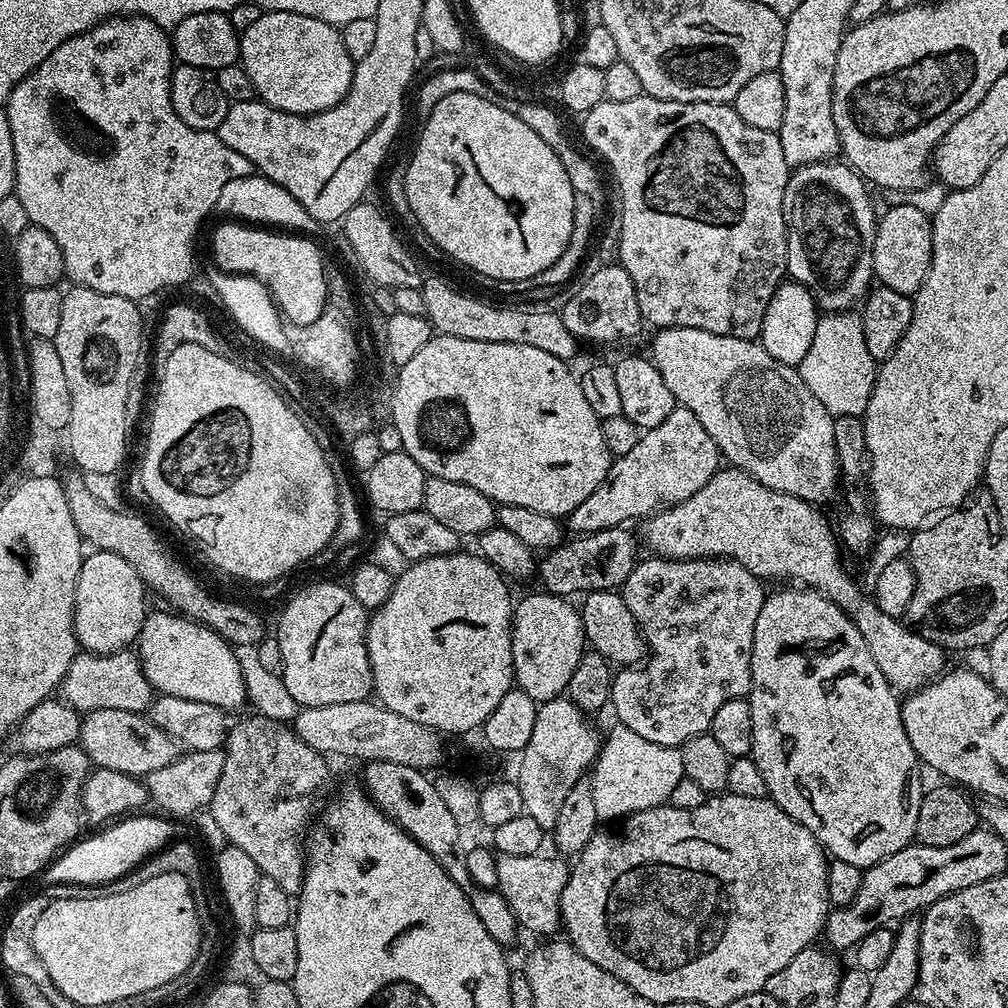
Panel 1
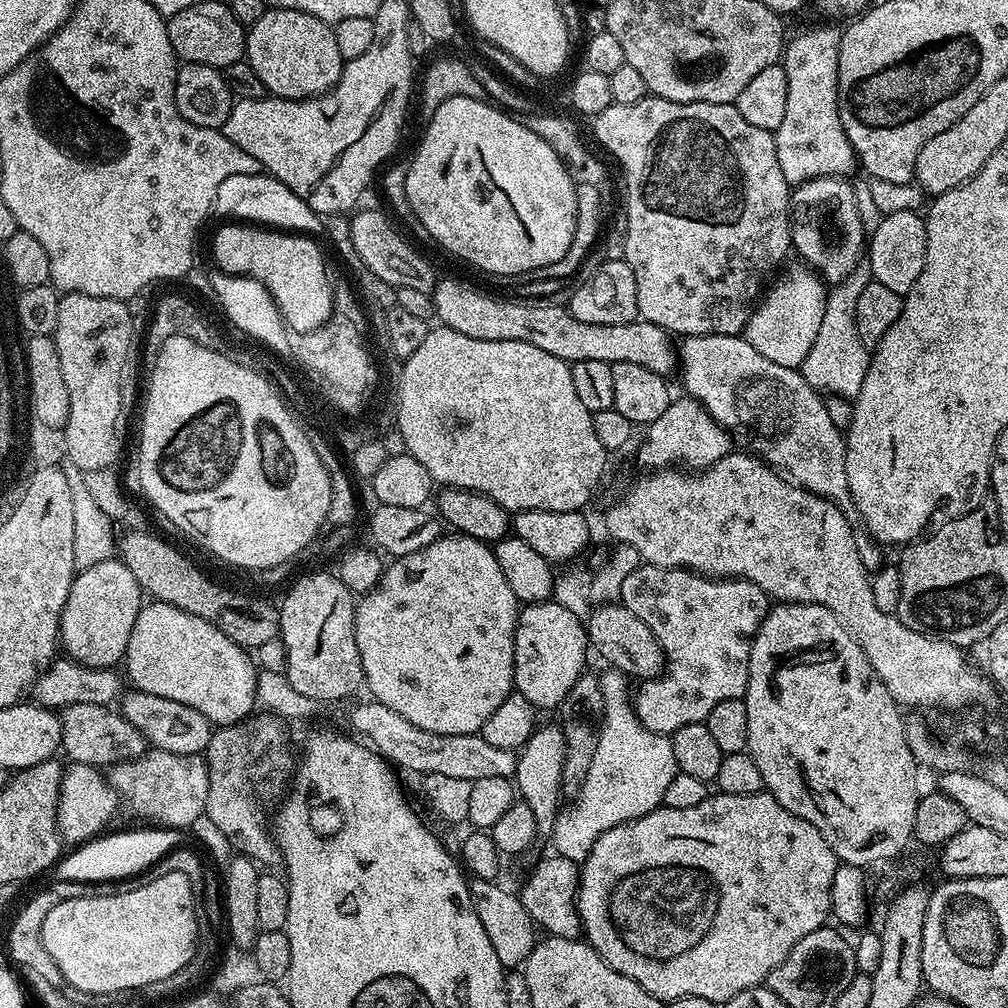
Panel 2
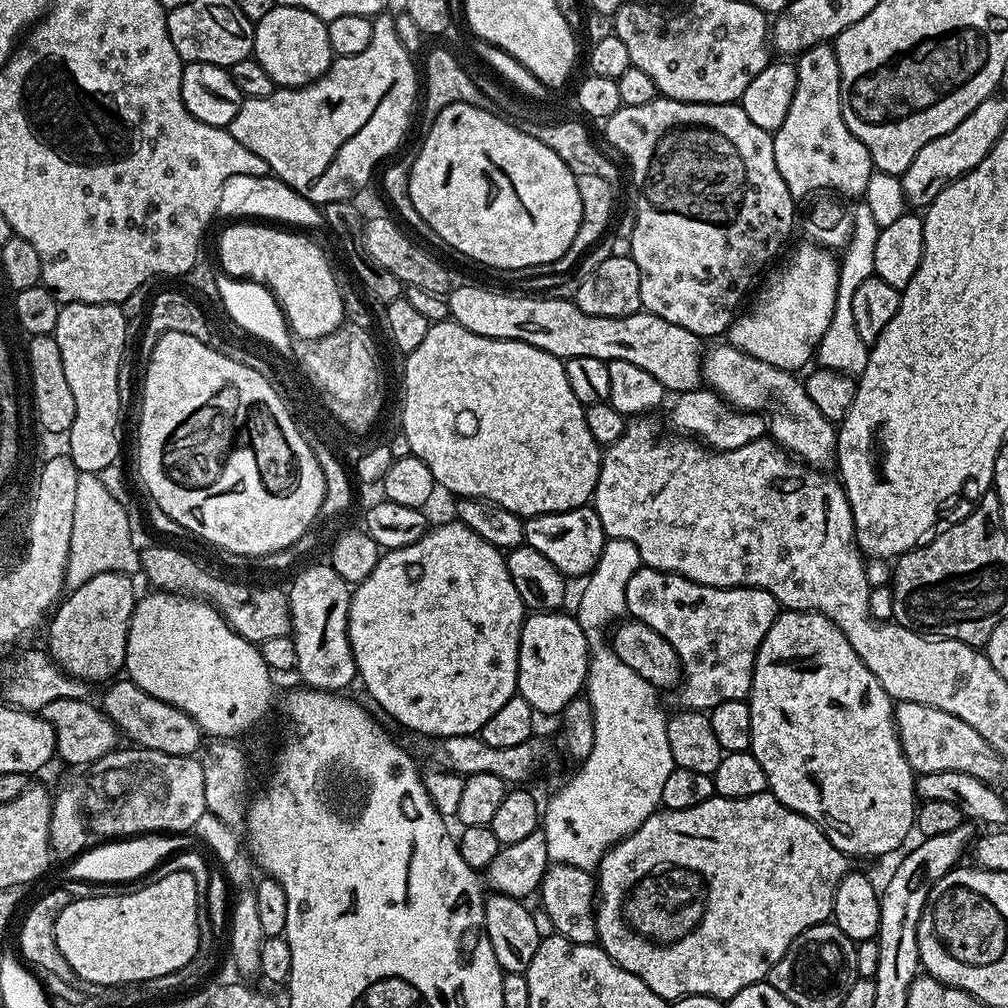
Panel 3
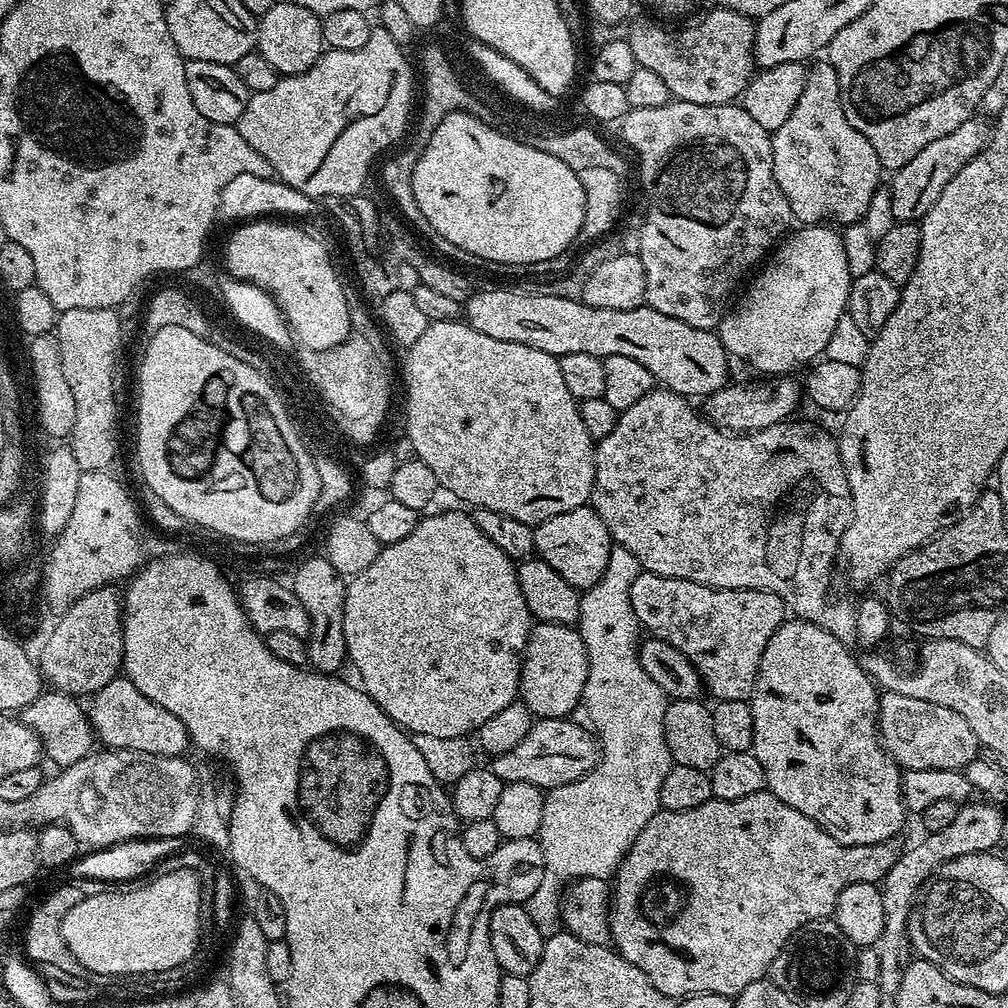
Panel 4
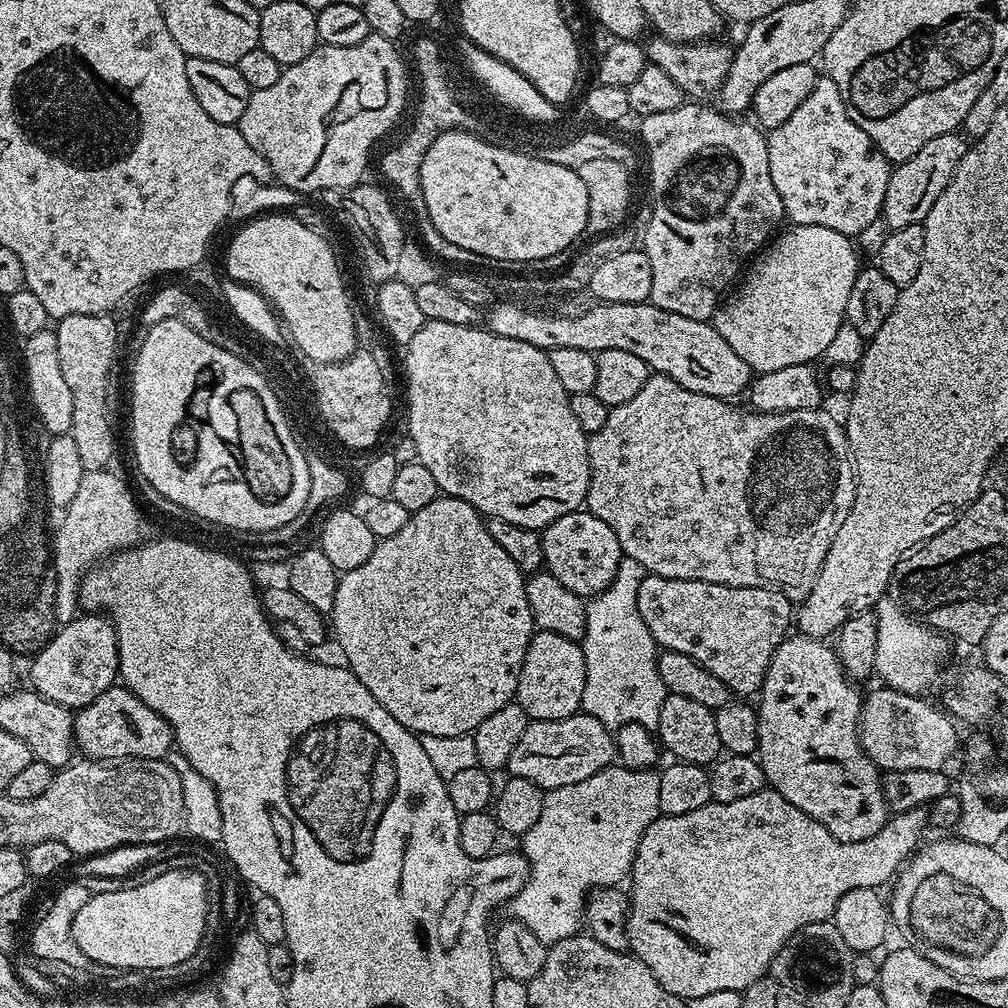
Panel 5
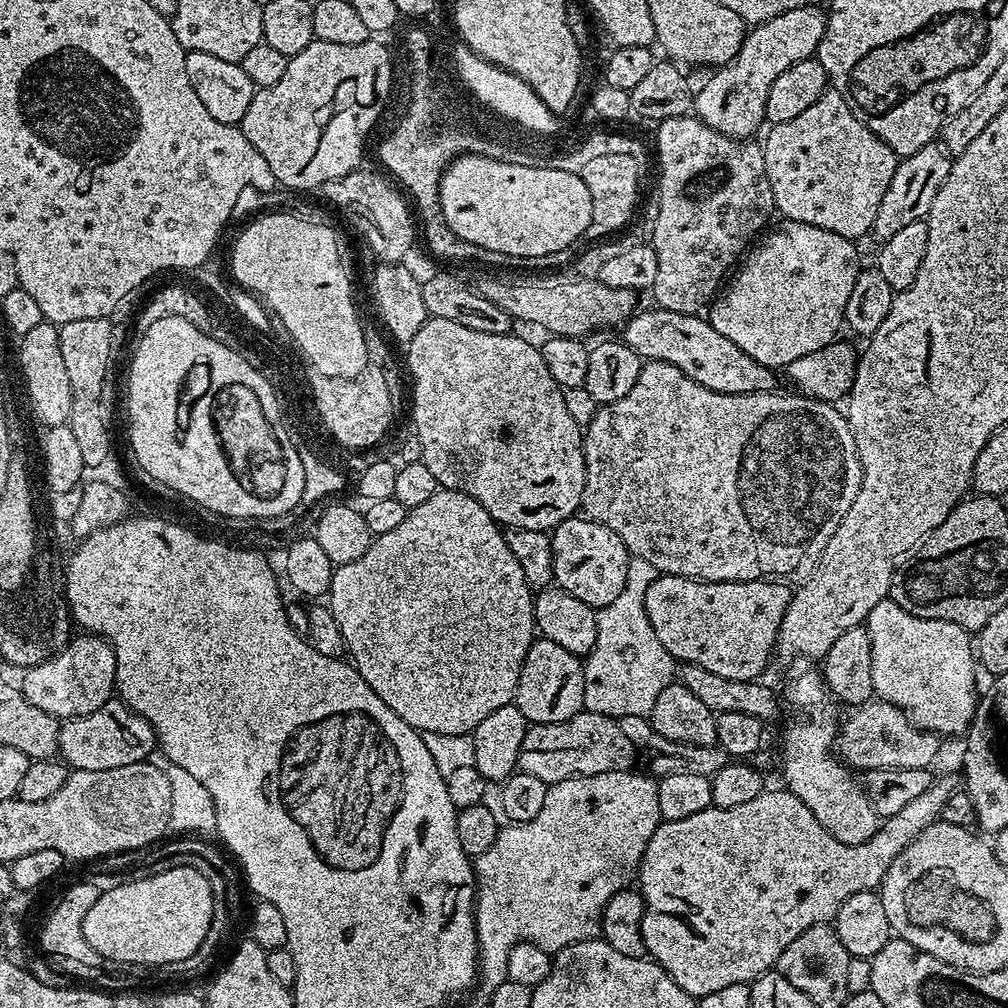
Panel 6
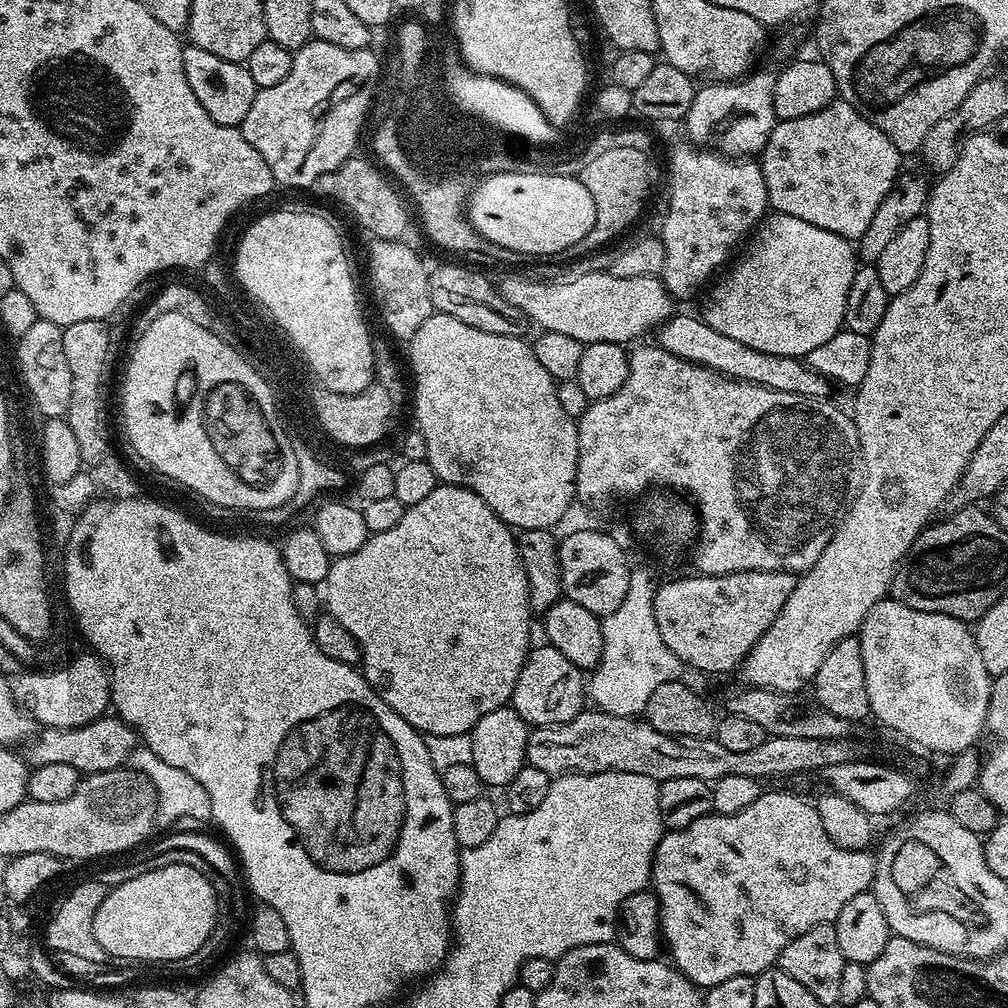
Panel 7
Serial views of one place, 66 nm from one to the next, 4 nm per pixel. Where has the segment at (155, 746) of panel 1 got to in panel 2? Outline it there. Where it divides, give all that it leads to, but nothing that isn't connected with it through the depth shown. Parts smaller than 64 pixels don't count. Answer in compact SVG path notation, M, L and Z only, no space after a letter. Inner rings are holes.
M75 704L63 709L59 717L62 722L62 752L73 764L93 764L95 768L103 769L138 758L146 751L146 741L140 731L109 705Z

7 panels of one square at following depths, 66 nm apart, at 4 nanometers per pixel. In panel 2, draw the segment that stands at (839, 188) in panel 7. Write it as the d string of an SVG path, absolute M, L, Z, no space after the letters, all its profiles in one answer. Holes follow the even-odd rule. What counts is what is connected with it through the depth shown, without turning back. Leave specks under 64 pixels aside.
M824 22L828 24L816 24L813 28L804 28L796 37L789 39L784 45L784 54L782 57L782 66L786 70L786 115L782 118L782 126L775 130L776 149L778 150L778 166L782 166L782 174L786 178L789 186L795 186L823 176L847 177L848 171L857 167L856 152L850 146L850 138L846 138L846 130L842 130L842 118L840 117L840 95L838 94L838 54L840 53L840 34L841 29L835 28L835 23Z

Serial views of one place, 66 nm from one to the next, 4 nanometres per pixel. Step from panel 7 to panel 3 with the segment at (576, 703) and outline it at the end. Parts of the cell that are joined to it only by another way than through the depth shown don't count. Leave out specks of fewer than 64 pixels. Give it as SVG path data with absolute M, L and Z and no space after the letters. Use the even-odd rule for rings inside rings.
M567 611L532 612L525 615L518 650L518 695L530 702L541 717L563 713L565 706L585 691L590 649L575 615Z

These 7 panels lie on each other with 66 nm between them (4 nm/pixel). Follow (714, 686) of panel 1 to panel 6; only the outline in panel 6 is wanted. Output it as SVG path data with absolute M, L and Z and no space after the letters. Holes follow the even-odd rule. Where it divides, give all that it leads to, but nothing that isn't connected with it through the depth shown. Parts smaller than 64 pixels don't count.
M660 574L646 590L646 618L658 634L658 642L666 646L673 660L685 664L706 666L713 674L731 680L755 680L761 674L768 655L773 655L776 635L780 632L782 618L792 600L793 589L776 578L763 580L735 580L734 582L710 582L691 580L685 576L665 576Z

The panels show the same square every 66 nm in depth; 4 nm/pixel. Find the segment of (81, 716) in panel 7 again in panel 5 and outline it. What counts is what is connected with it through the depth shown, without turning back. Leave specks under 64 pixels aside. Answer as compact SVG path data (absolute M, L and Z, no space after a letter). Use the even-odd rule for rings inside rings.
M104 614L77 615L68 624L57 627L50 643L41 652L35 653L30 663L31 687L40 696L69 710L85 708L98 698L98 694L113 687L120 674L120 655L112 621Z

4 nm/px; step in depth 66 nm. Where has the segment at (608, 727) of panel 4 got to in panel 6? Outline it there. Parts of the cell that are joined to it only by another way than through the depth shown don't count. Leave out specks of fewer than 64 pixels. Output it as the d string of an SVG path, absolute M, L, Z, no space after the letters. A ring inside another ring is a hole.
M610 602L610 605L612 608L606 606L596 613L598 642L583 661L584 707L613 718L647 717L658 694L673 683L678 664L666 646L658 642L658 634L654 634L654 626L650 626L650 618L646 618L646 602L636 604L636 612L620 612L616 604ZM607 772L606 774L594 774L593 776L575 776L557 784L550 784L546 794L546 803L543 804L541 812L535 818L530 818L530 822L509 823L507 826L501 827L494 846L490 846L490 850L486 850L486 854L475 857L476 941L480 951L478 988L481 988L484 994L492 993L503 980L508 979L510 950L514 950L516 944L533 944L550 954L555 954L574 942L595 940L601 935L604 908L610 902L610 898L614 898L614 894L618 894L623 888L627 888L633 883L634 877L640 871L646 842L650 842L650 834L654 834L654 830L660 825L661 818L658 810L658 790L656 786L657 781L653 777L639 772Z

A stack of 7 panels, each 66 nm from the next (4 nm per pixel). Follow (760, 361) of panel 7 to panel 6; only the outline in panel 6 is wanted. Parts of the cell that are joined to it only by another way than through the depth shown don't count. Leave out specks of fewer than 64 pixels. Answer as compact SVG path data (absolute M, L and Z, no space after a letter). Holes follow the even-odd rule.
M659 306L651 307L645 312L637 311L622 328L623 343L633 348L637 356L645 361L670 362L670 366L678 366L682 374L694 378L694 382L722 394L737 396L751 392L777 391L777 373L754 362L754 358L734 346L730 338L718 334L718 330L714 330L712 323L703 315L678 314Z

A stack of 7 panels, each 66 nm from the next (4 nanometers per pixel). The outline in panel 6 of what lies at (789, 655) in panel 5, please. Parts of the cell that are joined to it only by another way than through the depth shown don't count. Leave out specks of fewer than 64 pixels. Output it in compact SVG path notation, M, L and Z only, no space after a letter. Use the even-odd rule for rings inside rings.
M819 671L804 672L796 676L788 684L783 699L796 708L800 717L792 720L784 728L780 736L780 744L784 747L784 784L783 787L793 792L826 826L838 842L861 844L866 842L878 827L878 817L870 798L864 793L861 781L854 777L849 768L833 751L838 731L838 719L832 709L833 697L824 686L824 677Z

